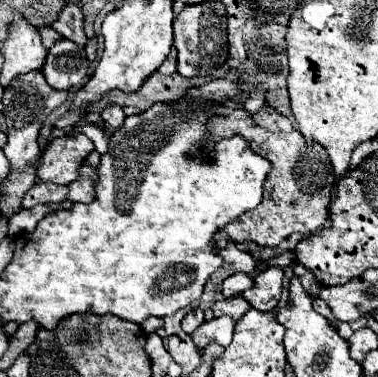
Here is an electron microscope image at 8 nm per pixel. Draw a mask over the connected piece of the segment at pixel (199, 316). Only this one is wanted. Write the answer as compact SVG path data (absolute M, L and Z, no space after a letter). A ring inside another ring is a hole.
M194 306L194 308L184 316L184 320L182 320L182 330L186 330L186 334L192 334L202 322L204 322L204 312L202 312L198 306Z

